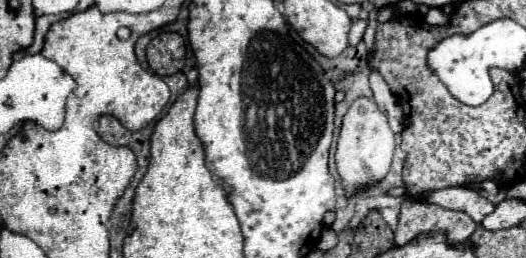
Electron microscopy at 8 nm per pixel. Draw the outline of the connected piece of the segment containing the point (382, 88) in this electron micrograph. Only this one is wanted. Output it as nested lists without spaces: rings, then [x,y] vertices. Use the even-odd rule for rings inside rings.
[[[371,73],[369,75],[369,83],[371,83],[371,89],[373,89],[373,99],[377,101],[377,105],[389,117],[391,131],[393,133],[401,133],[403,127],[405,127],[405,117],[403,117],[403,111],[401,111],[401,107],[397,103],[397,97],[391,93],[389,85],[383,81],[383,77],[379,73]]]

